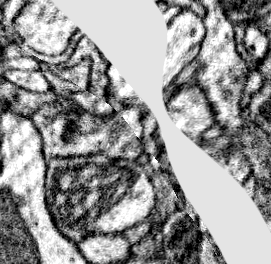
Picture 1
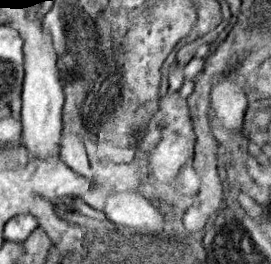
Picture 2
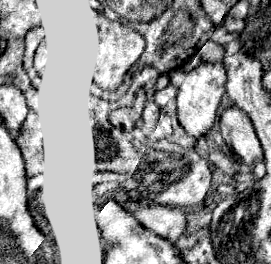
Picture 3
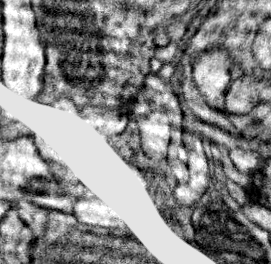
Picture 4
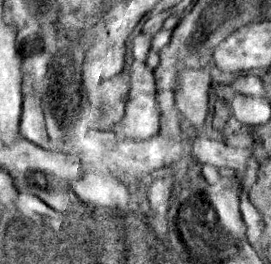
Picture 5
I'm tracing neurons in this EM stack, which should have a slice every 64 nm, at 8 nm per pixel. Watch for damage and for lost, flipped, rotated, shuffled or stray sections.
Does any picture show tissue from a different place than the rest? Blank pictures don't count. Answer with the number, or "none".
none

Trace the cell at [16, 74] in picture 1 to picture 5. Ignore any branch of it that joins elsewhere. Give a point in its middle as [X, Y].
[33, 127]

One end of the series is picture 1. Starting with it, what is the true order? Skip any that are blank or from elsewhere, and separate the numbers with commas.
1, 3, 5, 2, 4

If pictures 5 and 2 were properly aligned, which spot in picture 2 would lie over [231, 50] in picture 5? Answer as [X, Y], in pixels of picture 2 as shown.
[265, 76]

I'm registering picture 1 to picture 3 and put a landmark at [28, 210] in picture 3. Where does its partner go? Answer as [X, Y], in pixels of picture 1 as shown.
[44, 189]

